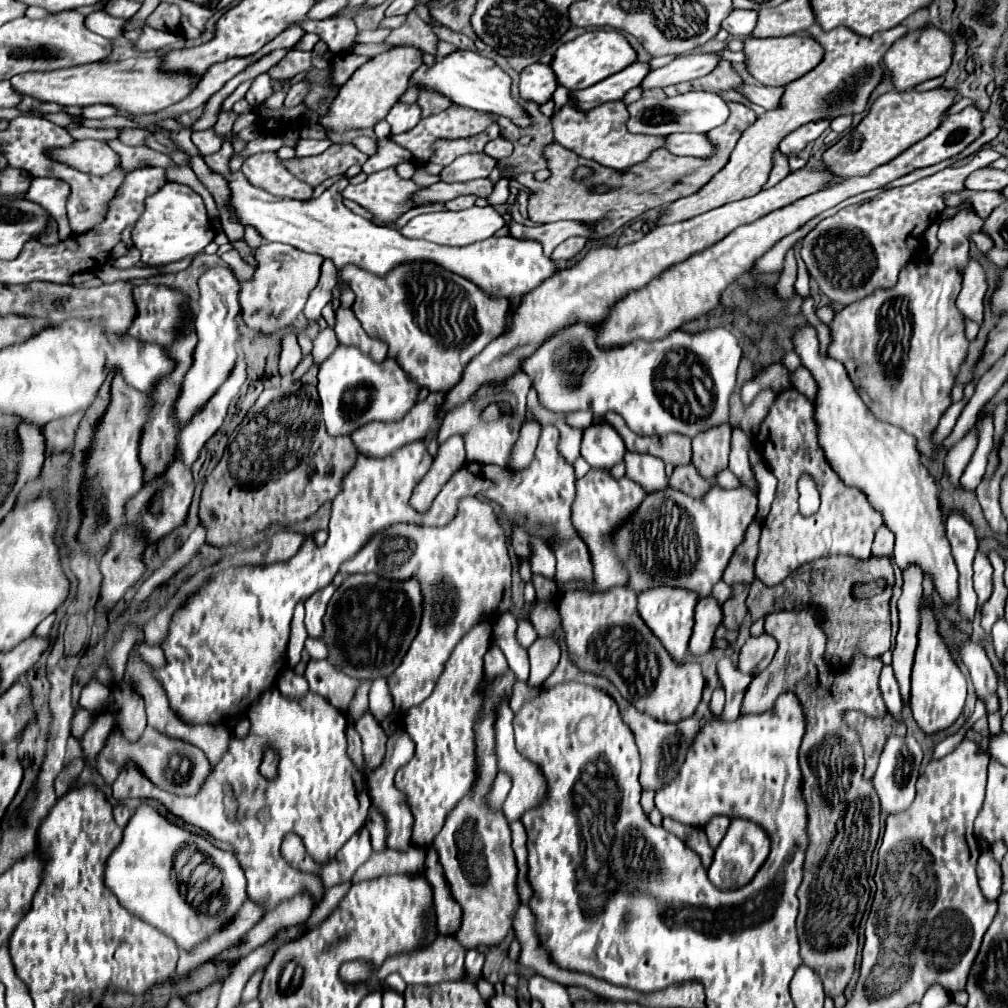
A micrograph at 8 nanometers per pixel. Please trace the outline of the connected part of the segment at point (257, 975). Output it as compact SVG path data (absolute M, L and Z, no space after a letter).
M265 967L259 968L252 974L250 982L248 982L246 988L244 988L244 998L242 998L242 1002L250 1002L258 997L259 986L263 978L264 970Z

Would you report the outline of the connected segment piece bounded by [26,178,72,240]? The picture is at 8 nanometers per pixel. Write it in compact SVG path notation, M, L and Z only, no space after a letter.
M34 178L26 194L30 202L44 206L54 216L54 220L58 222L59 240L65 240L68 234L72 234L68 216L66 216L68 196L70 196L70 186L60 178Z

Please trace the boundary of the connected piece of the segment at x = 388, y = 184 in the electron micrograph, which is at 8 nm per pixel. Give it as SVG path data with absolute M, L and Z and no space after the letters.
M386 168L370 174L368 180L358 186L348 184L344 198L358 202L374 214L376 224L386 226L412 208L408 198L416 190L420 190L420 186L416 186L412 180L404 180L396 174L394 168Z

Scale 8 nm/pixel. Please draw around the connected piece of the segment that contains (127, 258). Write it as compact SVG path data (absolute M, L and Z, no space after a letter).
M132 247L128 250L128 254L117 258L115 260L114 266L121 269L131 268L134 267L138 262L141 260L141 253L140 251Z

